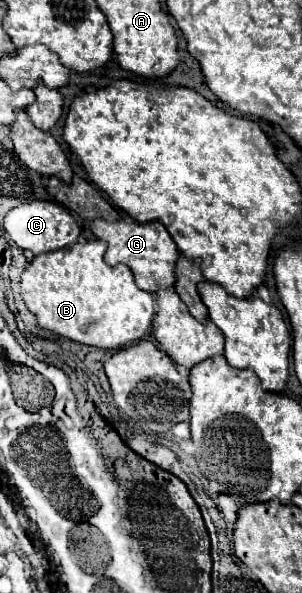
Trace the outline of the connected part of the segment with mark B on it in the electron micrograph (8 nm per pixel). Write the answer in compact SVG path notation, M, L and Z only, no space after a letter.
M92 240L84 244L76 242L74 246L68 246L64 250L40 254L30 262L30 266L22 274L20 286L22 286L22 298L28 310L38 318L40 328L102 350L122 348L140 342L146 336L156 312L154 296L136 286L134 274L128 266L124 264L118 264L116 268L108 266L104 262L104 252L106 252L106 244L102 240Z

